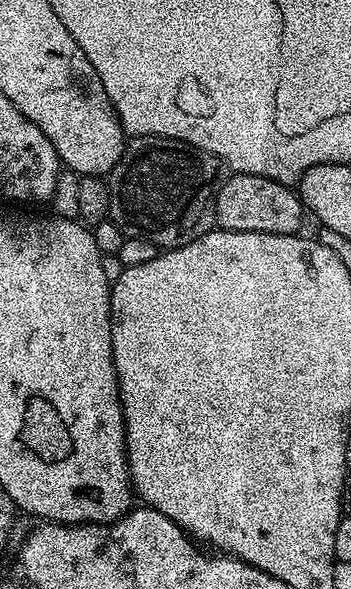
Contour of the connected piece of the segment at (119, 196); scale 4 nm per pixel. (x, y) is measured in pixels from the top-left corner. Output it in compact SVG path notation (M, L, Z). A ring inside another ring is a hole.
M141 135L132 138L123 148L121 161L117 161L117 165L110 171L109 178L106 180L106 185L109 189L109 219L120 227L125 236L141 237L145 241L154 243L156 248L186 248L188 243L202 240L203 236L208 234L216 226L215 195L219 191L219 184L221 182L219 170L221 170L221 164L217 156L211 155L207 151L198 151L196 147L191 147L187 143L181 143L178 139L162 139L161 137L153 137L152 135Z

